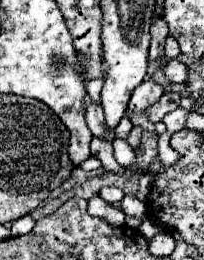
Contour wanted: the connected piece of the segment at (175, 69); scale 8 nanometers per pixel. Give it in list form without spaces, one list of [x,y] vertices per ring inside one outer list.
[[[164,60],[162,62],[162,70],[164,70],[164,74],[166,74],[166,78],[170,82],[176,82],[176,84],[184,84],[186,82],[186,74],[188,74],[186,64],[182,64],[178,60]]]

